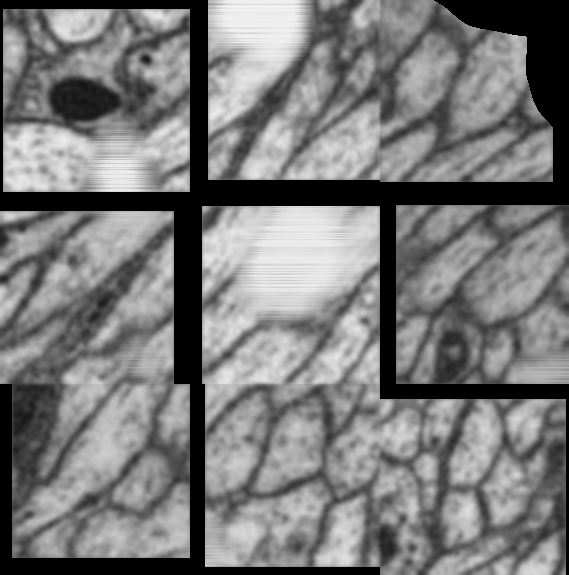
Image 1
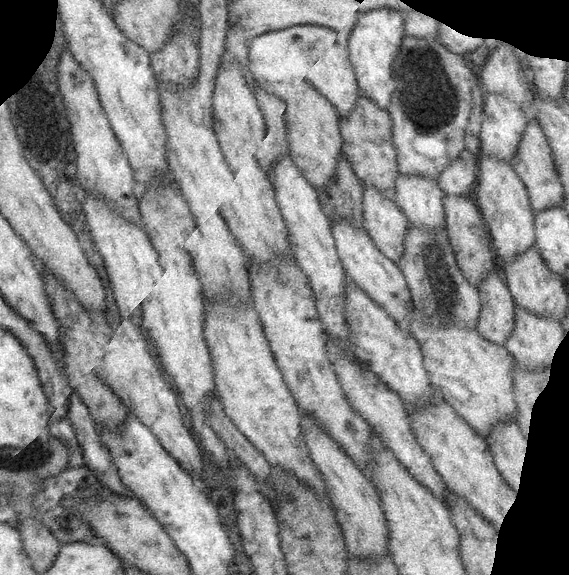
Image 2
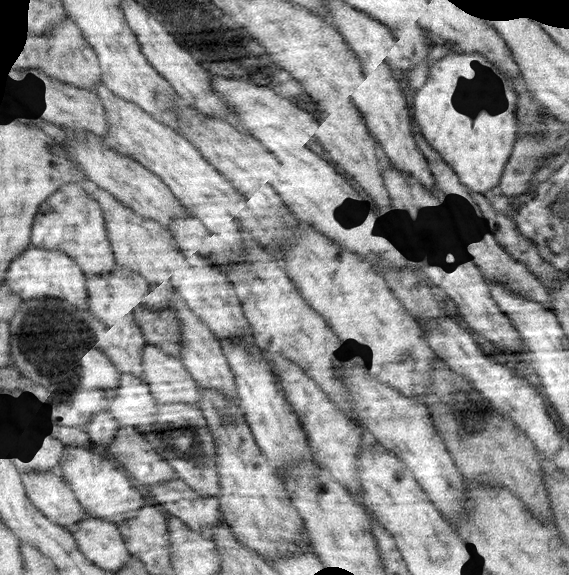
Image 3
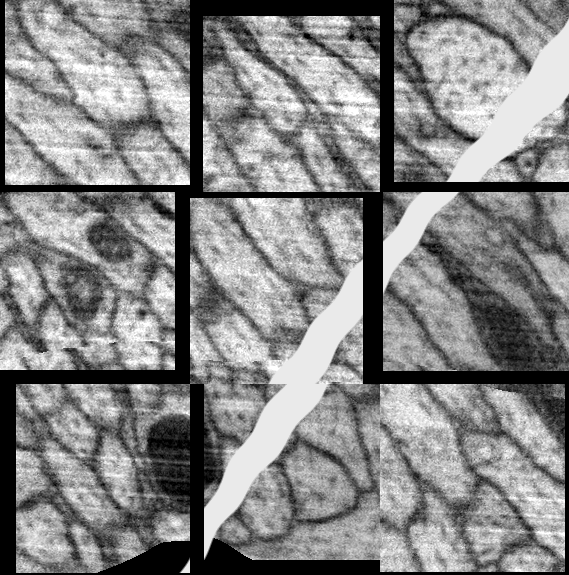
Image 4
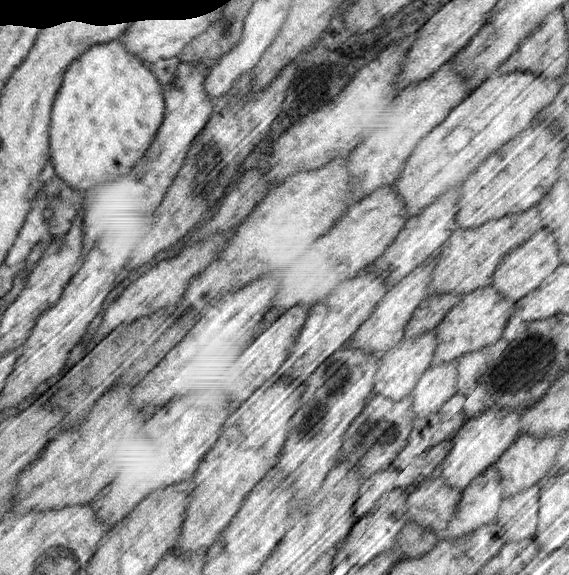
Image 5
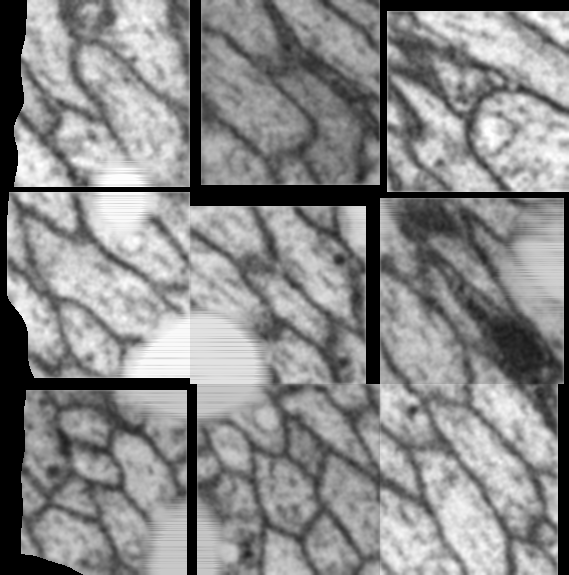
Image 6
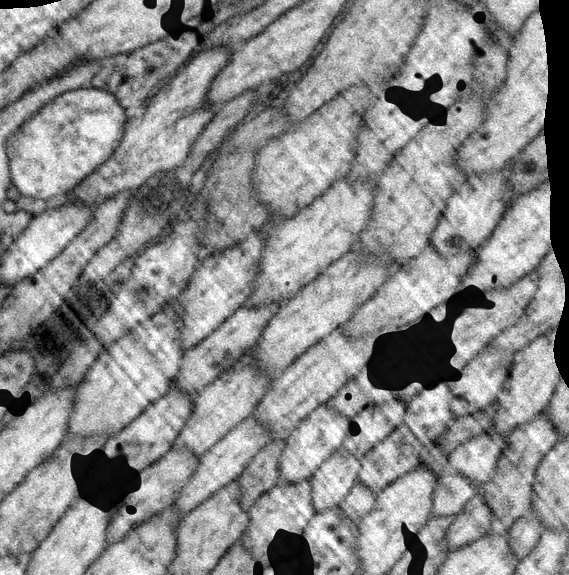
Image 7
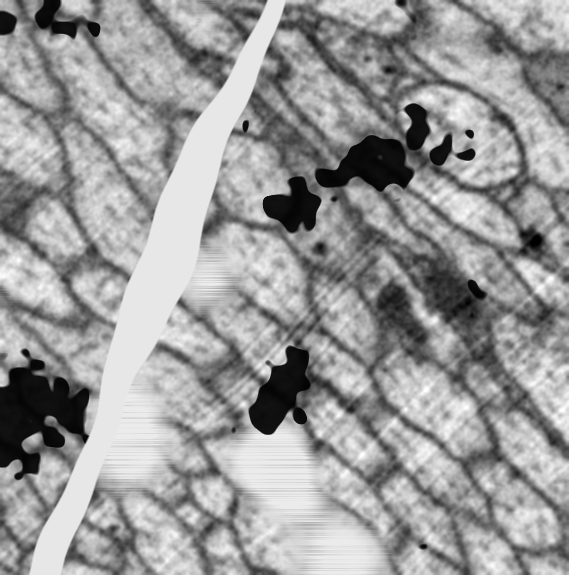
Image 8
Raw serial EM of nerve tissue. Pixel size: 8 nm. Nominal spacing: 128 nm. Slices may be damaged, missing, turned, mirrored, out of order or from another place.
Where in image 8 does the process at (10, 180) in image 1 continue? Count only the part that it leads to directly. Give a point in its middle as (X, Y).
(459, 134)

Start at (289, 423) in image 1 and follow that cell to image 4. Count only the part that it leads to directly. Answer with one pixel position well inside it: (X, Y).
(327, 418)

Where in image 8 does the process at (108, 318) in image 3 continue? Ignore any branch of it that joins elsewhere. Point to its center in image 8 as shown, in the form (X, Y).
(275, 536)

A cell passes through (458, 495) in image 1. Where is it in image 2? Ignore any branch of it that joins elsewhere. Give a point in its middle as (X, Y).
(501, 125)

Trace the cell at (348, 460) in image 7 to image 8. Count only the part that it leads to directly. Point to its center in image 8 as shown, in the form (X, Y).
(214, 493)

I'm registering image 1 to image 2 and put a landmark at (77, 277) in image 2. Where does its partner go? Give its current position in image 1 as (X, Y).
(78, 303)

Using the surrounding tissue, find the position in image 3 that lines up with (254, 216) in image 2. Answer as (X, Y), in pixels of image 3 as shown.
(238, 263)

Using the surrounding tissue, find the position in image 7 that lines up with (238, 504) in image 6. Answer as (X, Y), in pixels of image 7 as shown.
(332, 521)

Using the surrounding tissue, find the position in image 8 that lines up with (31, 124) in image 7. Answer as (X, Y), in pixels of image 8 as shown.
(503, 117)

